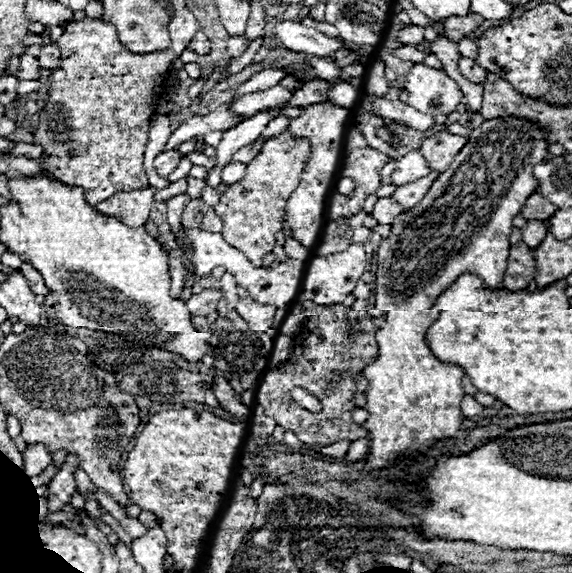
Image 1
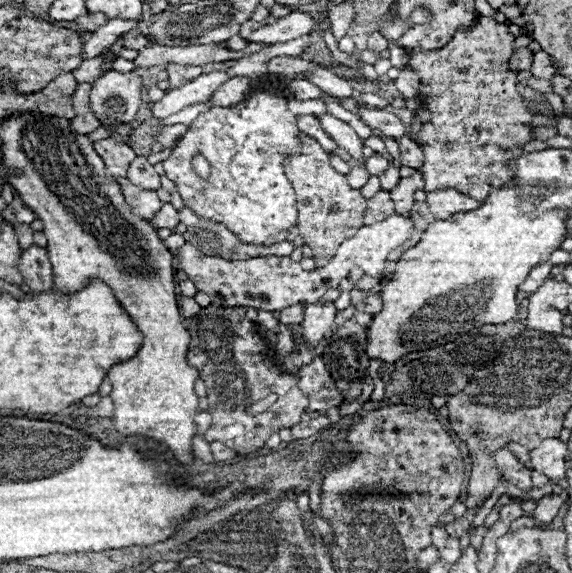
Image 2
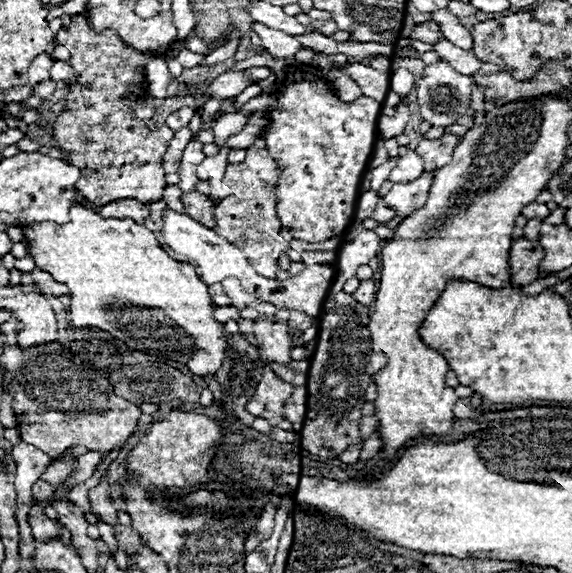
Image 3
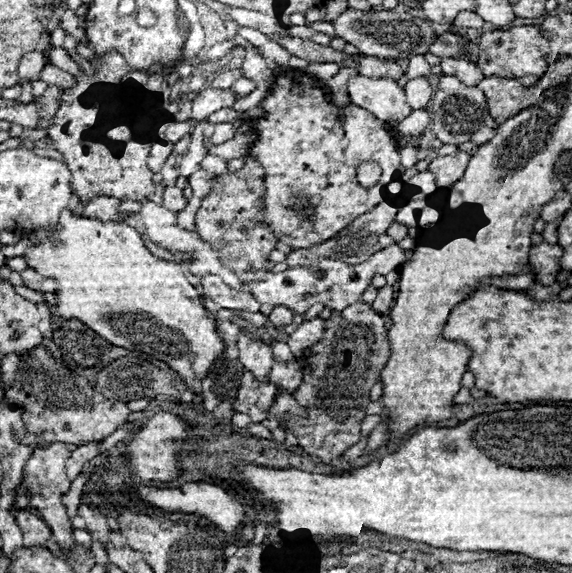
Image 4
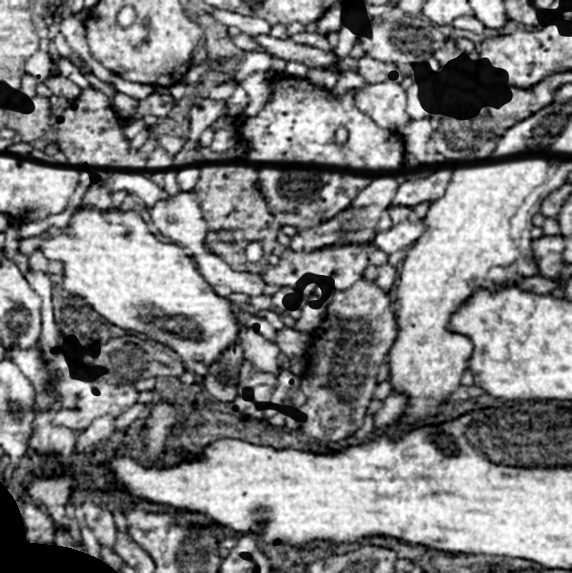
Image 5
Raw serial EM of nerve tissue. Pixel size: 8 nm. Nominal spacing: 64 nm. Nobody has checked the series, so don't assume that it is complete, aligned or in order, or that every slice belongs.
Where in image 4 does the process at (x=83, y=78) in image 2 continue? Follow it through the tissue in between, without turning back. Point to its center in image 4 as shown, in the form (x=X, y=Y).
(x=467, y=71)

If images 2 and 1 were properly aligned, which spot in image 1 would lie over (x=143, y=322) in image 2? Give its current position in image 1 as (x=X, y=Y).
(x=427, y=319)

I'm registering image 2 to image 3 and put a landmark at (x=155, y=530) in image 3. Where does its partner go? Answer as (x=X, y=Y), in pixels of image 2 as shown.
(x=427, y=523)

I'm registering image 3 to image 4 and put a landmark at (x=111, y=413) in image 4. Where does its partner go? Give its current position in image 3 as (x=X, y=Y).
(x=126, y=414)

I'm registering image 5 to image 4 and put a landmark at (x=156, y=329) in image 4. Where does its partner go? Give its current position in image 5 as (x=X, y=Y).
(x=158, y=312)

